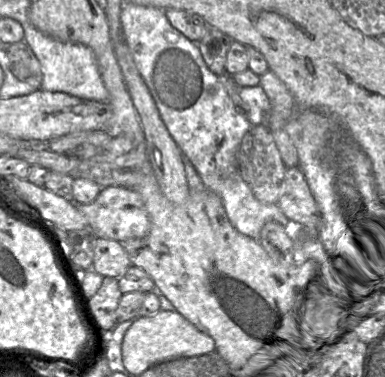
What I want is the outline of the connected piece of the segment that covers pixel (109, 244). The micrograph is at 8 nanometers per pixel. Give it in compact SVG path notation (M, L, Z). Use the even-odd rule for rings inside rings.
M97 237L92 269L103 277L121 277L131 265L129 256L117 240Z

